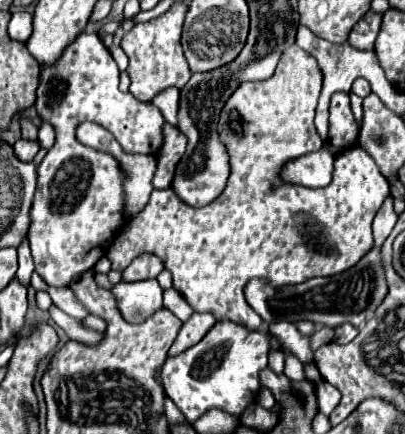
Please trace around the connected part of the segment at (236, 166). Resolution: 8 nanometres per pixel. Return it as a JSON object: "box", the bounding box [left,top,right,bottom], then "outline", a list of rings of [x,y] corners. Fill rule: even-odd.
{"box":[107,45,389,330],"outline":[[[293,45],[281,55],[273,77],[257,83],[241,83],[237,87],[237,91],[227,99],[221,111],[225,113],[225,129],[219,131],[221,143],[227,147],[229,153],[231,175],[223,193],[205,207],[191,207],[179,201],[171,189],[165,189],[171,185],[171,177],[175,165],[181,159],[181,153],[185,153],[185,135],[181,135],[181,131],[171,123],[165,123],[161,129],[163,143],[157,153],[157,173],[153,175],[153,187],[161,191],[153,191],[145,209],[114,237],[113,245],[107,253],[113,269],[125,269],[139,253],[153,253],[161,257],[165,269],[171,271],[173,289],[177,289],[185,297],[193,311],[211,313],[215,315],[215,319],[229,319],[249,330],[258,330],[263,323],[262,319],[245,301],[243,293],[245,285],[251,279],[263,279],[267,281],[267,285],[283,287],[289,283],[301,283],[317,275],[343,273],[351,269],[359,259],[363,259],[375,245],[371,223],[389,189],[375,161],[361,147],[345,149],[343,159],[339,157],[335,161],[333,181],[323,189],[293,185],[283,181],[279,175],[289,161],[313,153],[323,145],[323,139],[313,125],[321,79],[323,77],[317,61],[309,53]]]}

